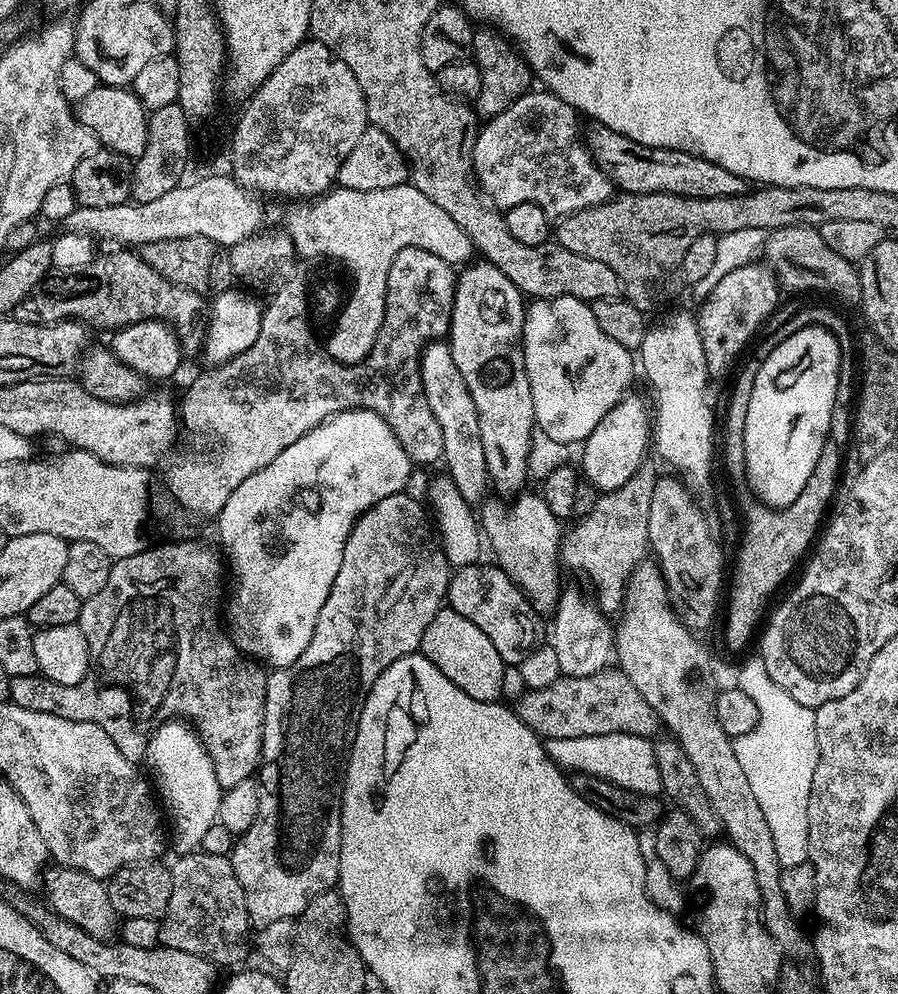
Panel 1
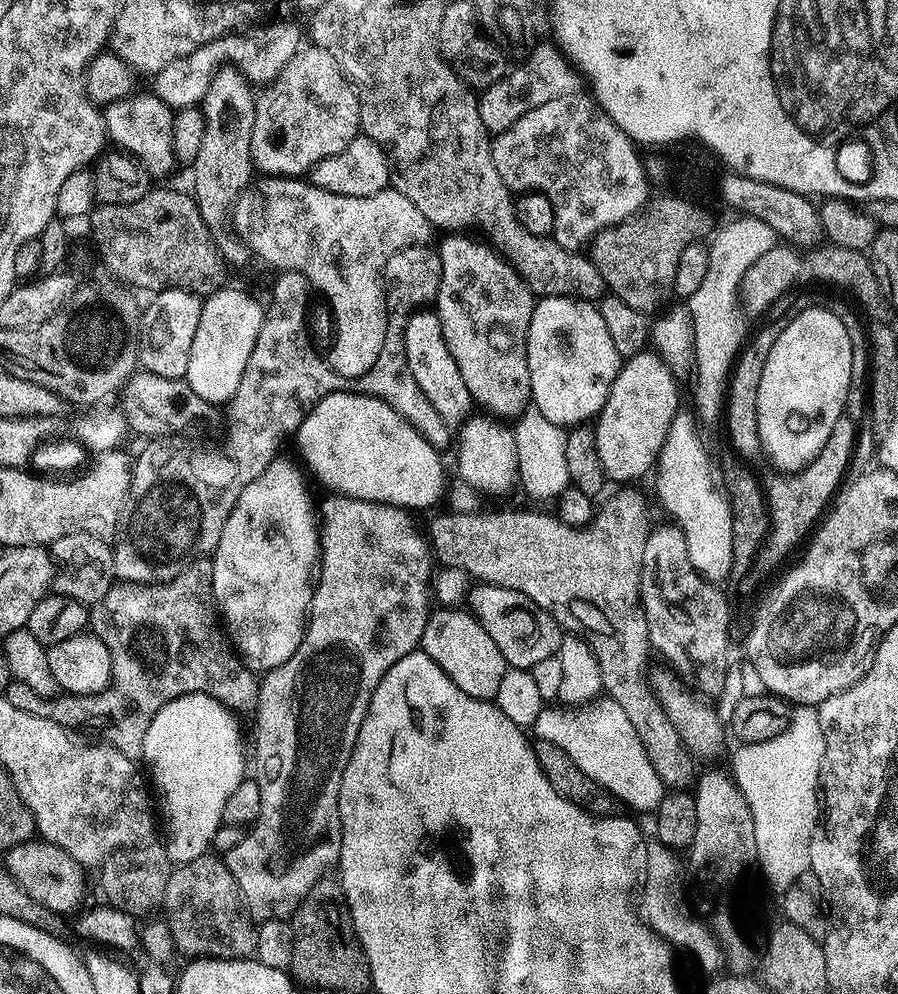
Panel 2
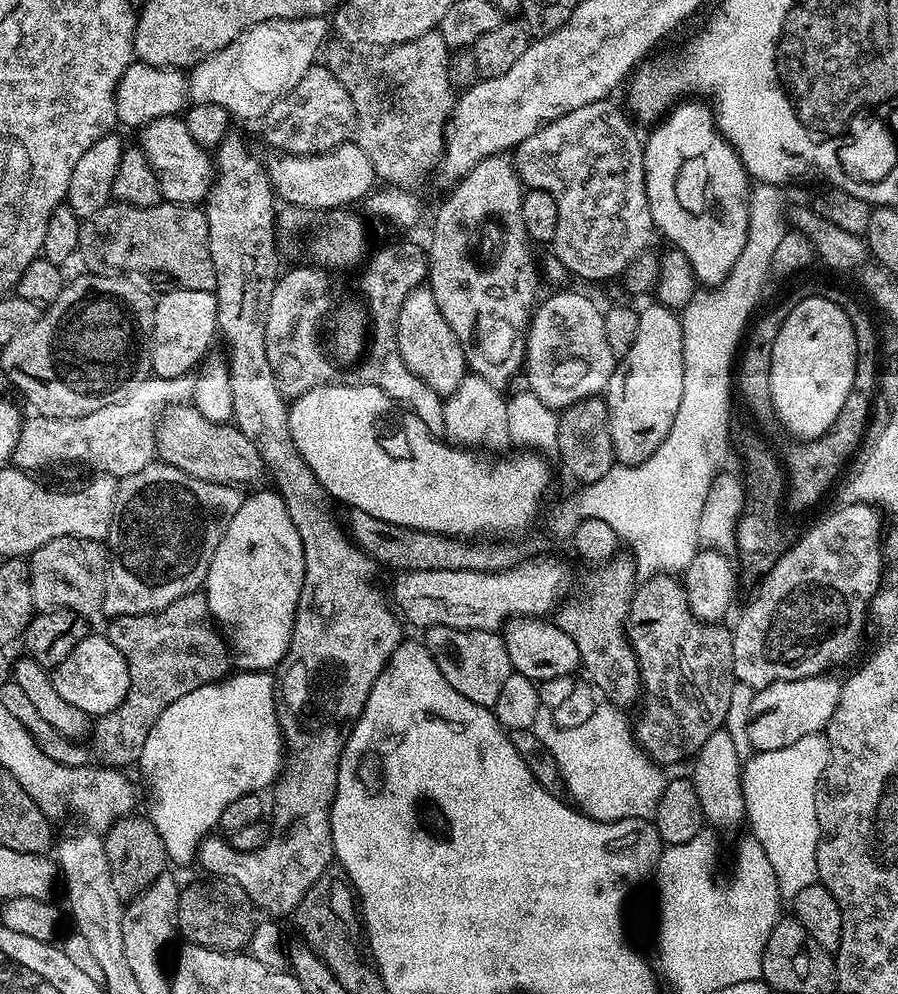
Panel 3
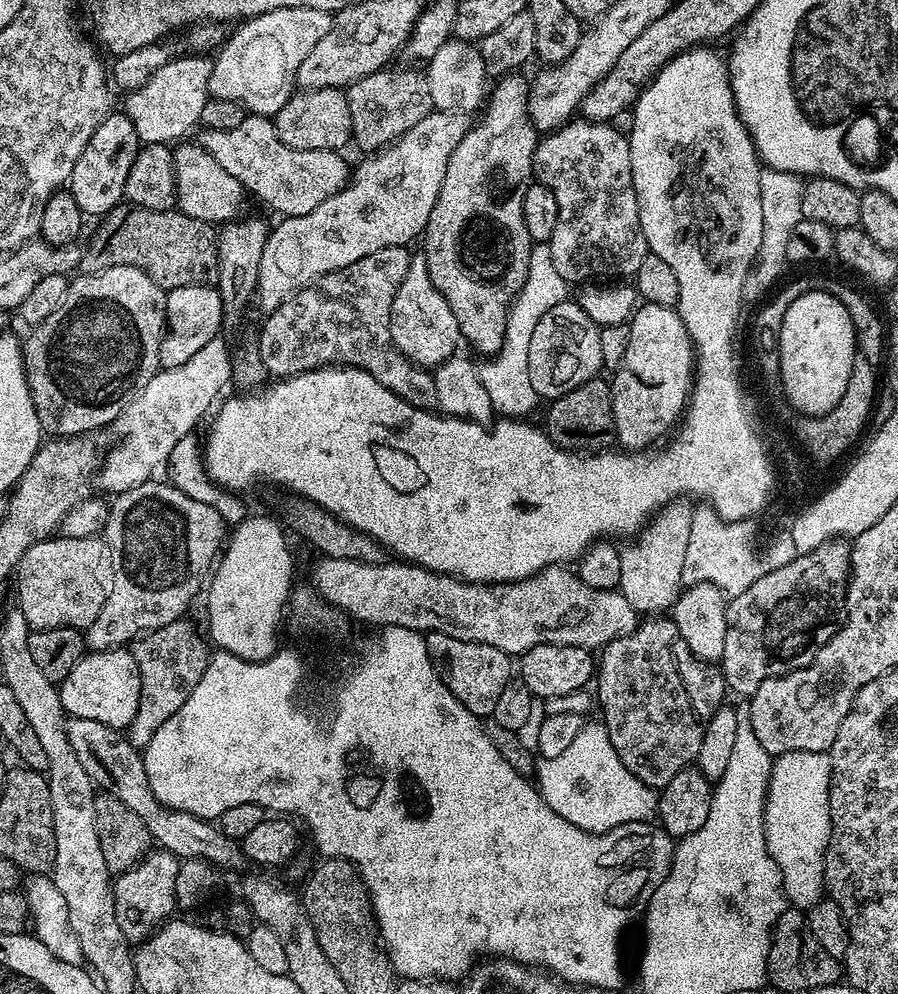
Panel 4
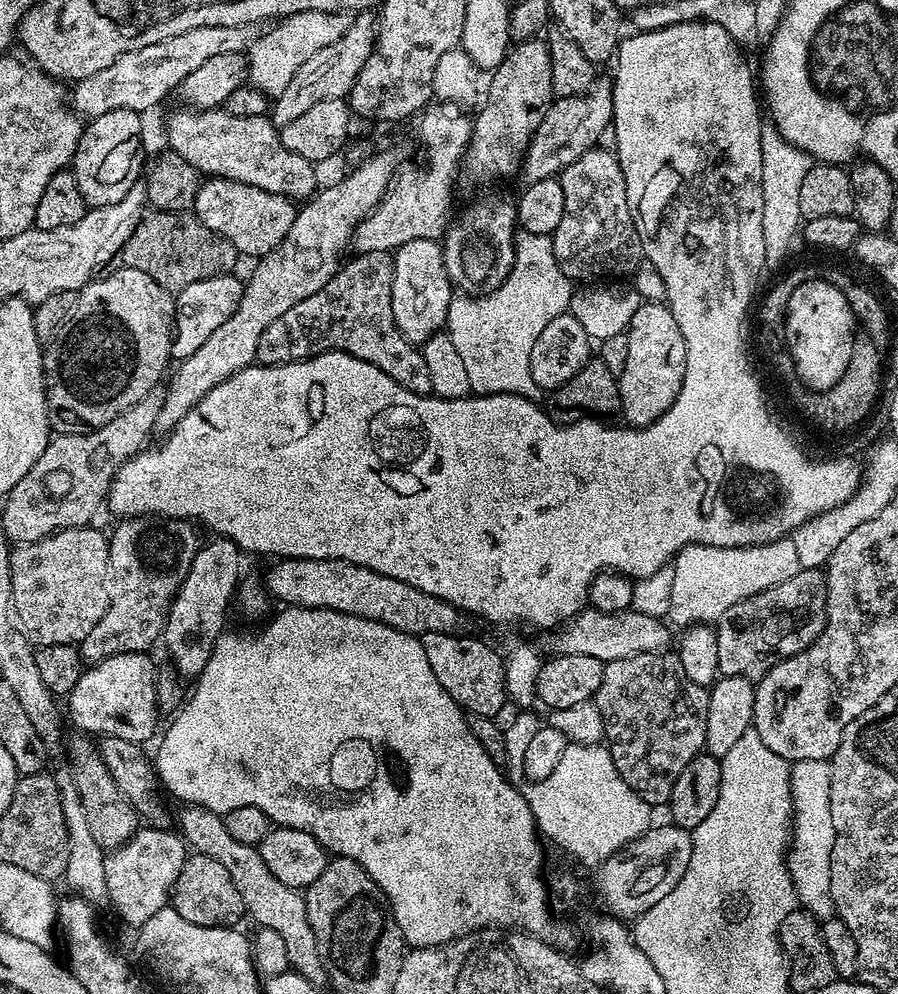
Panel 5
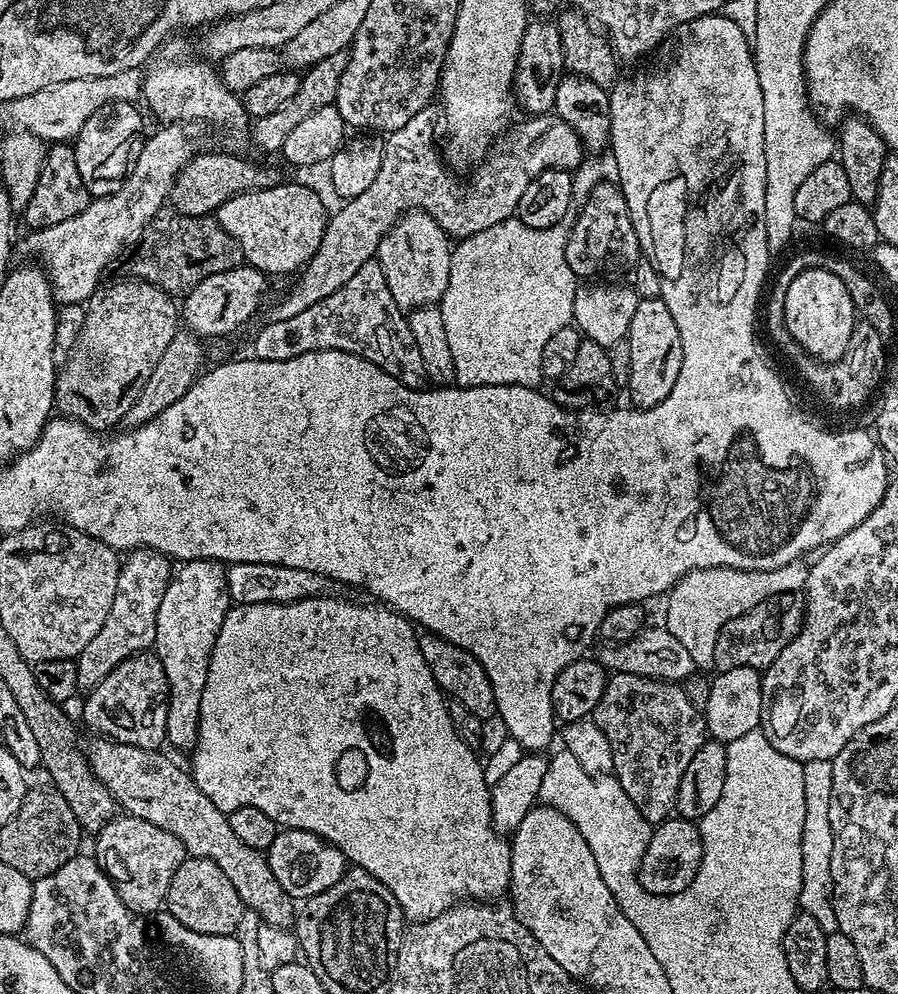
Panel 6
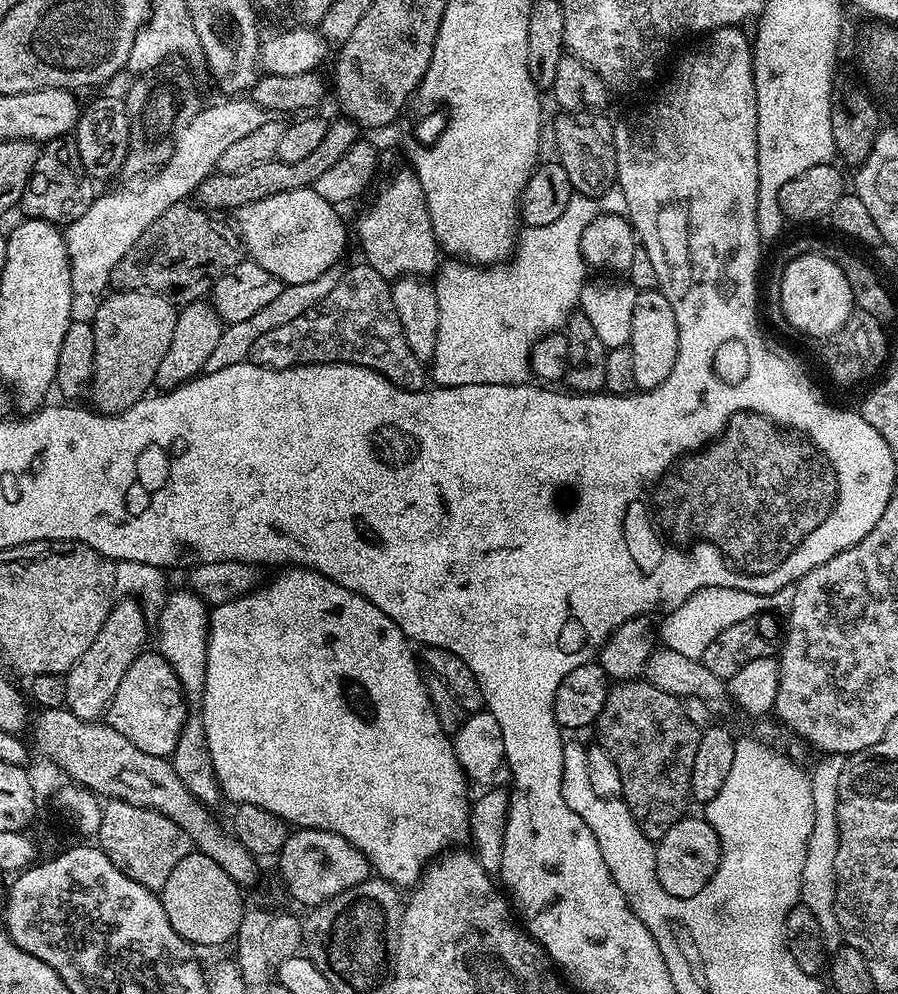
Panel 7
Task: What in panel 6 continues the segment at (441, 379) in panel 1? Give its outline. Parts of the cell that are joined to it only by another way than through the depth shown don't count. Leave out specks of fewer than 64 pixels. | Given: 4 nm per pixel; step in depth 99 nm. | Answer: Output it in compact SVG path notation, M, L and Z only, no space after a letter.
M409 210L396 221L378 242L375 260L386 274L386 286L394 294L394 302L405 310L439 305L450 276L453 245L450 237L430 218L430 214Z

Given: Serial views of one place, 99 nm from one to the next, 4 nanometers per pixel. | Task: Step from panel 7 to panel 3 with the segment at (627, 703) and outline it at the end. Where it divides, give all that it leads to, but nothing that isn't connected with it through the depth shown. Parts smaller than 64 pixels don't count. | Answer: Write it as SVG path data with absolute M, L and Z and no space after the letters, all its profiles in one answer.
M661 574L645 579L635 589L632 601L630 602L630 610L628 611L626 631L628 634L628 644L634 650L636 661L638 662L638 670L640 671L640 699L638 704L639 707L644 707L640 712L640 717L637 718L636 722L634 720L636 742L652 761L655 761L661 766L680 764L683 760L685 762L691 761L695 757L698 749L702 746L702 742L706 742L706 738L710 738L710 734L714 734L714 730L724 727L726 710L730 710L730 694L734 690L734 686L738 683L736 675L734 674L734 646L732 645L731 631L727 627L724 629L724 626L713 626L711 623L701 623L701 620L691 612L690 602L687 601L687 594L683 583L672 574Z

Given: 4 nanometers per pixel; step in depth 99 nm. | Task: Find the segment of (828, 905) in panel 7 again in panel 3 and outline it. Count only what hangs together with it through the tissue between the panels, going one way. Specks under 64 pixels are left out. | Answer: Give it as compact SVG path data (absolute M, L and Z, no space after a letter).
M817 734L798 738L798 742L782 746L782 750L766 750L751 756L742 768L746 820L749 825L752 823L751 835L762 846L762 850L766 850L770 866L774 866L774 878L778 878L781 897L791 898L818 880L816 847L820 841L820 823L816 817L816 787L820 785L830 758L828 737Z

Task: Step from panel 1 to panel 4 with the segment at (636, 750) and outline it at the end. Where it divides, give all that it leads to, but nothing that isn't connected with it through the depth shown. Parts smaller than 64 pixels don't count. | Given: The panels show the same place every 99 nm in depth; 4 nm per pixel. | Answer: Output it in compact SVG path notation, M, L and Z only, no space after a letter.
M585 723L562 754L539 765L538 787L540 797L566 822L587 832L609 832L626 822L652 822L658 816L657 789L646 786L618 758L618 750L610 742L610 734L603 723Z

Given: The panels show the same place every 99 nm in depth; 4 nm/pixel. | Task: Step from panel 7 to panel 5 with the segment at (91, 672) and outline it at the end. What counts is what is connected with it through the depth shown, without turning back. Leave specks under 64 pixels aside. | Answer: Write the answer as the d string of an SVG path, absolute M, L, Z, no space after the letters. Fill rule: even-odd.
M151 515L134 516L131 518L124 518L119 521L113 532L110 532L110 539L108 542L108 549L110 550L110 570L112 571L112 601L106 610L106 614L102 614L102 622L98 622L98 626L94 626L94 630L90 630L90 634L86 634L84 641L78 645L81 656L85 661L95 662L103 660L106 656L113 656L114 654L122 654L123 652L148 652L151 649L151 644L161 639L164 624L168 620L168 611L172 605L172 599L178 594L178 590L182 586L182 582L186 578L186 574L190 570L190 564L194 562L194 554L201 546L201 537L196 537L196 532L191 523L187 520L169 520L167 518L153 518ZM152 599L160 600L157 604L152 604Z

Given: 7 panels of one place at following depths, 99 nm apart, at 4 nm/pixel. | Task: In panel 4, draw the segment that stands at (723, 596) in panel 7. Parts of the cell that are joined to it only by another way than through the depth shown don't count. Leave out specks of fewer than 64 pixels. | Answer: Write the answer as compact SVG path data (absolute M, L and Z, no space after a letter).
M700 506L692 513L690 522L690 546L686 546L686 562L682 570L682 581L691 586L712 583L729 597L750 590L758 578L786 566L798 555L791 531L784 530L768 540L768 548L760 545L756 537L755 523L744 520L731 522L720 517L710 506Z

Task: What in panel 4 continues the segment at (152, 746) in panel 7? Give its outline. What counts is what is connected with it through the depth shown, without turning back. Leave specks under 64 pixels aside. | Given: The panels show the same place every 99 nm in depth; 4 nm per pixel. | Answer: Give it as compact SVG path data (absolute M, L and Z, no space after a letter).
M127 647L107 648L101 652L89 651L66 674L58 686L60 701L69 717L90 718L111 728L127 729L134 714L138 714L140 701L140 671Z

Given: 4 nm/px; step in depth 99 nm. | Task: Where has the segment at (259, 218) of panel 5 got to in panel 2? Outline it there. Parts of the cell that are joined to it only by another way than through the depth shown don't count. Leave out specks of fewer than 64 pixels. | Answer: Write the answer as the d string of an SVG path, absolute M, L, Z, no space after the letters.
M133 94L126 100L119 100L103 109L104 131L107 139L112 140L117 149L123 150L136 160L149 177L168 176L172 168L177 167L176 151L174 150L174 110L166 106L154 94L139 96Z

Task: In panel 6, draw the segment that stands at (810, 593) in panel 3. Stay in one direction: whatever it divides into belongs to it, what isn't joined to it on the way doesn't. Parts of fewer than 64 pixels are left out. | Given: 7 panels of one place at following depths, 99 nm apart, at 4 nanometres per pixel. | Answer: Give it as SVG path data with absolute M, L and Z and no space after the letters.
M787 592L774 598L766 598L766 602L758 602L754 610L746 610L746 614L738 614L726 626L722 626L722 634L718 634L718 642L714 646L714 665L717 669L746 666L763 670L769 668L778 658L781 650L791 642L804 625L804 597L795 592Z

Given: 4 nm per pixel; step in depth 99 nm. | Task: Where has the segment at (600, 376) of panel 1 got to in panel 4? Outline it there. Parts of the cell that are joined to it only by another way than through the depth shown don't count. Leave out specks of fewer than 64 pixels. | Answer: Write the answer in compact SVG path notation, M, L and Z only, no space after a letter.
M571 299L563 300L558 306L546 310L534 334L530 337L530 382L541 398L555 398L582 386L582 382L597 379L604 368L602 362L601 325L596 324Z

